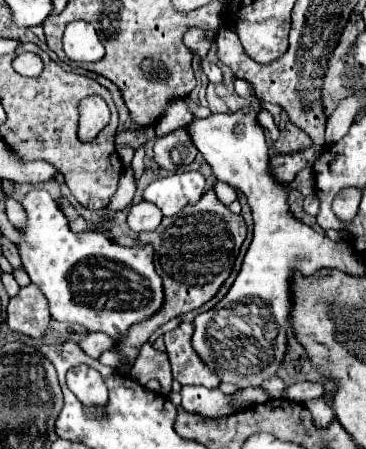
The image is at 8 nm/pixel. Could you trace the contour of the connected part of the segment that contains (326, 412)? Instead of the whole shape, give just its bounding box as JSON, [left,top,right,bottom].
[303,397,335,429]

